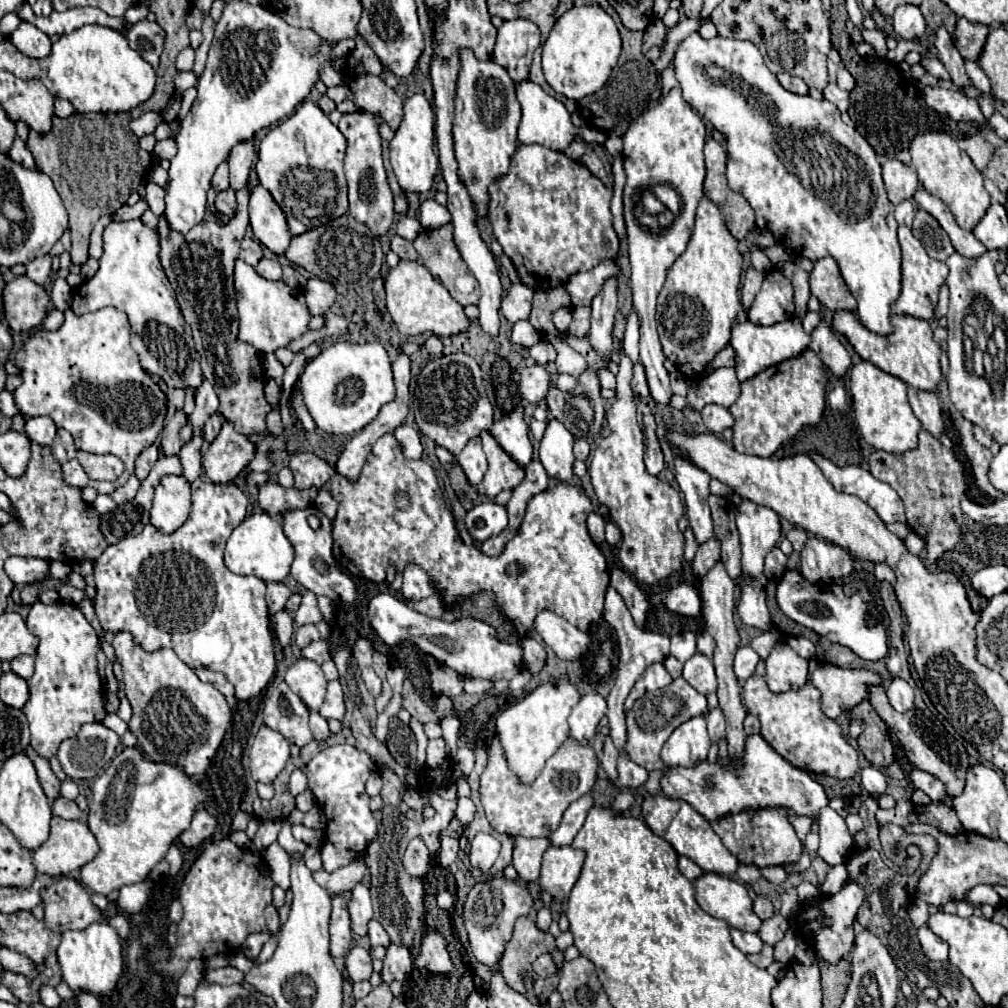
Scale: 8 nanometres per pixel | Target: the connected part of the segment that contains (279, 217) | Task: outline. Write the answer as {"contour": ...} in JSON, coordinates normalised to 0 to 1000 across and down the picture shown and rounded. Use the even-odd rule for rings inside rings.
{"contour":[[[253,184],[247,197],[247,217],[253,235],[273,253],[281,253],[287,245],[289,231],[281,209],[271,199],[269,191],[259,184]]]}

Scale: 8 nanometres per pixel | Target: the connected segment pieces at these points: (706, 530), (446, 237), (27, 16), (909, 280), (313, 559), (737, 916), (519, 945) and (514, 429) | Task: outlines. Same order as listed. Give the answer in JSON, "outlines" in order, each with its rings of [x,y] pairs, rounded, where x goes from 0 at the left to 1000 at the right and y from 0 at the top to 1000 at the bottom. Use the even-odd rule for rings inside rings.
{"outlines":[[[[668,445],[670,453],[670,463],[672,463],[672,479],[678,487],[680,493],[680,503],[682,503],[682,513],[689,531],[691,541],[697,541],[707,533],[707,517],[701,501],[701,491],[703,491],[703,477],[705,473],[691,465],[688,459],[678,455],[672,445]]],[[[443,221],[439,225],[434,225],[434,227],[420,227],[414,237],[410,239],[410,245],[414,247],[416,251],[416,261],[420,265],[426,267],[426,271],[443,287],[447,289],[447,295],[449,297],[455,297],[457,303],[473,303],[473,279],[471,275],[467,273],[467,269],[463,267],[461,259],[457,257],[451,241],[449,241],[449,223]]],[[[23,3],[19,17],[23,21],[33,23],[35,27],[39,27],[41,31],[45,31],[47,35],[63,35],[63,33],[70,33],[82,25],[90,25],[90,23],[98,23],[116,31],[124,31],[126,23],[124,17],[110,17],[106,13],[102,13],[100,9],[94,7],[76,7],[76,9],[68,9],[68,11],[53,11],[49,17],[35,17],[31,11],[29,3]]],[[[892,223],[890,227],[890,235],[892,235],[892,243],[896,249],[896,259],[894,259],[894,291],[890,295],[890,299],[884,303],[884,309],[888,313],[904,313],[910,316],[926,316],[926,309],[930,303],[930,293],[932,293],[932,285],[938,281],[938,275],[941,271],[939,263],[924,257],[916,243],[906,235],[904,227],[900,223]]],[[[307,501],[305,505],[289,505],[289,507],[283,507],[281,509],[281,527],[283,527],[285,535],[289,537],[289,541],[293,545],[293,557],[289,561],[289,572],[297,580],[301,580],[303,584],[311,586],[313,590],[326,592],[330,598],[340,598],[340,600],[350,598],[352,592],[354,592],[352,578],[348,576],[346,570],[342,570],[342,568],[338,568],[334,564],[334,559],[332,559],[330,549],[328,549],[328,541],[330,541],[330,535],[328,535],[328,517],[314,503]],[[307,511],[318,513],[318,525],[311,527],[305,521],[305,513]]],[[[699,866],[689,872],[689,884],[693,900],[705,910],[717,912],[733,924],[753,924],[755,912],[747,904],[747,894],[739,878],[711,866]]],[[[515,910],[509,922],[509,930],[493,955],[501,975],[513,985],[531,991],[531,983],[523,981],[523,969],[531,971],[527,957],[539,945],[545,945],[553,957],[559,955],[559,945],[553,943],[551,930],[547,926],[535,924],[525,910]]],[[[513,402],[509,408],[493,416],[487,424],[487,432],[517,463],[521,463],[529,451],[529,441],[525,438],[525,422],[521,420],[519,410],[521,404]]]]}

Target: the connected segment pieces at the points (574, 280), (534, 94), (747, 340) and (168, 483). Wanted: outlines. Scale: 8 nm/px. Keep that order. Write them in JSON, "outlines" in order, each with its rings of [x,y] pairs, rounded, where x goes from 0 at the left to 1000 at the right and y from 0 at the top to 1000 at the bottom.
{"outlines":[[[[598,257],[594,259],[594,263],[590,263],[590,267],[584,267],[582,271],[566,273],[563,277],[563,283],[559,283],[559,287],[566,291],[568,305],[578,305],[578,303],[586,303],[586,297],[596,289],[602,277],[614,273],[616,273],[616,265],[610,261],[610,257]]],[[[519,80],[513,84],[513,98],[517,102],[519,108],[519,118],[515,124],[515,140],[521,144],[533,142],[539,144],[543,148],[551,148],[551,150],[561,150],[564,146],[564,142],[568,138],[578,138],[580,142],[600,142],[600,132],[590,128],[590,126],[570,126],[566,122],[566,114],[561,108],[561,104],[553,98],[549,98],[547,94],[543,94],[535,84],[531,84],[529,80]]],[[[783,316],[777,320],[769,320],[765,324],[747,322],[745,318],[731,320],[725,326],[725,338],[723,338],[723,342],[729,346],[729,370],[733,378],[741,378],[765,362],[773,362],[785,354],[791,354],[803,344],[803,340],[805,334],[797,328],[795,316]]],[[[166,471],[154,483],[150,519],[162,527],[178,525],[189,507],[189,481],[182,471]]]]}

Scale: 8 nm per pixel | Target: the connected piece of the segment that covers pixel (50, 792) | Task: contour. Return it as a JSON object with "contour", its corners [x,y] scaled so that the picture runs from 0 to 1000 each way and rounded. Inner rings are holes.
{"contour":[[[33,751],[33,757],[35,757],[35,763],[37,763],[37,769],[39,769],[39,775],[41,775],[41,781],[47,789],[47,793],[53,797],[57,791],[59,791],[59,779],[61,775],[55,771],[55,767],[51,765],[49,761],[49,755],[43,753],[43,751]]]}

